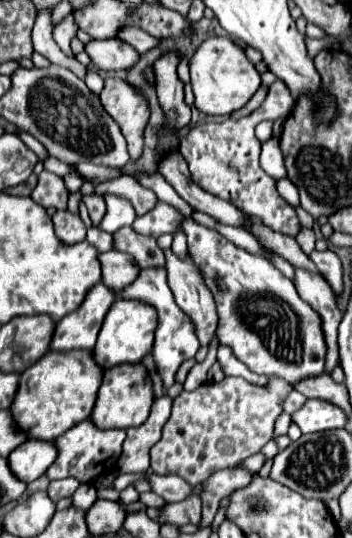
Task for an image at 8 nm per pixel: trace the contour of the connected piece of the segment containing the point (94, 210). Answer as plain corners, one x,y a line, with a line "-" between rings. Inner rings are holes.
89,194
81,198
89,210
89,216
93,220
93,226
97,226
101,222
101,218
105,216
105,198
97,196
97,194

